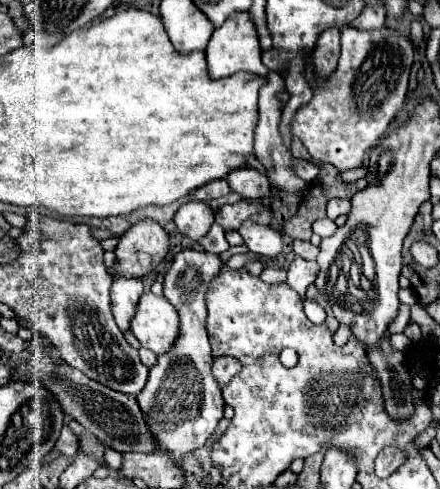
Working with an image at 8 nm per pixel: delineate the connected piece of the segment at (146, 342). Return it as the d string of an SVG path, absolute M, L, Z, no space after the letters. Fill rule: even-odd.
M145 292L131 318L131 332L137 336L141 346L153 350L155 354L167 352L169 344L177 338L179 316L177 310L163 298Z

